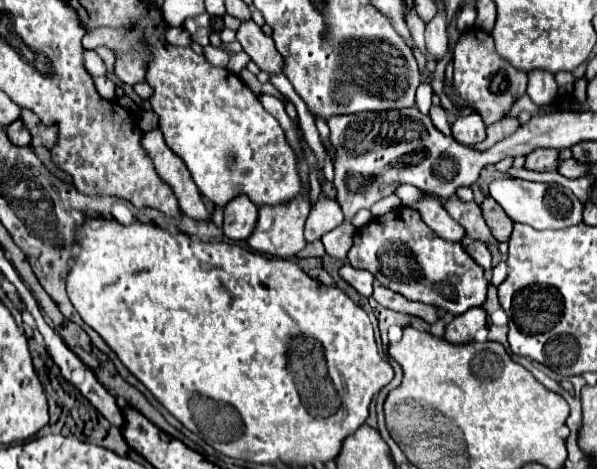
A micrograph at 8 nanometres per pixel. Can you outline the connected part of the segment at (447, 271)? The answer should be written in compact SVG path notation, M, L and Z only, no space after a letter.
M406 206L384 214L380 224L370 224L368 228L358 230L354 234L354 246L346 258L354 268L372 272L380 284L408 300L432 304L454 316L464 314L470 308L480 308L486 302L488 278L484 268L474 262L462 246L438 238L438 234L434 234L422 218Z

